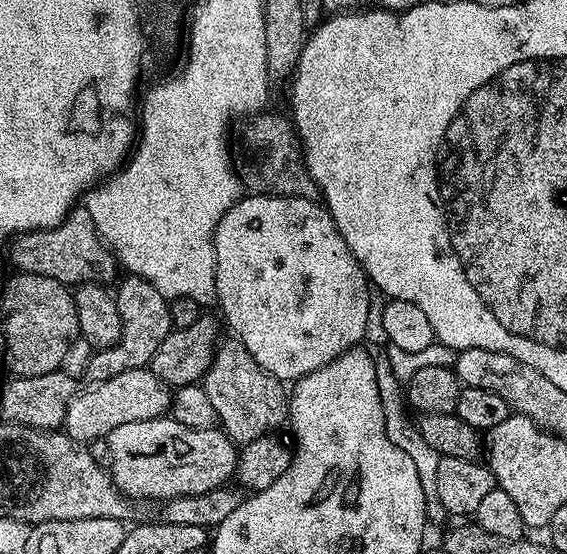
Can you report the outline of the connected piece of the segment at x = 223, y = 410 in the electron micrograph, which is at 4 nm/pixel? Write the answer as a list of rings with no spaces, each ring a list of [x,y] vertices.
[[[227,337],[214,352],[214,363],[208,368],[201,386],[212,400],[214,417],[220,423],[220,429],[235,444],[245,444],[265,434],[275,433],[278,425],[288,418],[288,390],[277,378],[273,378],[244,348],[237,338]]]

